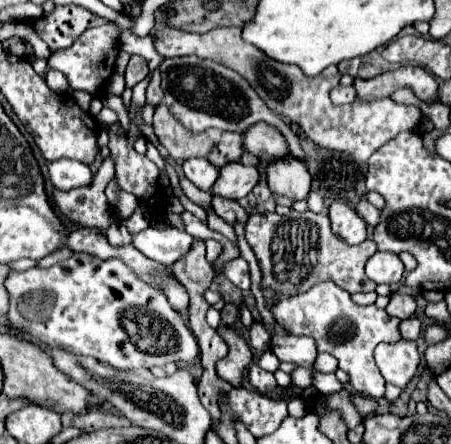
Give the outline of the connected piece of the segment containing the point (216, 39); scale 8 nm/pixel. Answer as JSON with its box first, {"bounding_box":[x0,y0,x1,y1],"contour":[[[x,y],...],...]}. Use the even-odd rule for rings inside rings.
{"bounding_box":[155,26,419,162],"contour":[[[165,26],[155,34],[155,48],[165,58],[175,56],[197,56],[197,58],[209,58],[213,62],[219,62],[227,68],[233,68],[239,72],[253,90],[259,94],[259,98],[281,116],[289,116],[291,122],[295,122],[309,140],[319,144],[321,148],[335,150],[335,152],[349,152],[355,156],[355,160],[367,162],[367,158],[393,140],[399,132],[413,130],[419,118],[417,106],[397,104],[391,98],[375,100],[375,102],[353,102],[349,106],[335,106],[329,100],[331,88],[337,86],[341,74],[337,72],[337,66],[325,68],[317,76],[305,76],[301,68],[295,64],[283,64],[273,58],[269,58],[265,52],[261,52],[257,46],[245,42],[241,38],[241,28],[213,28],[205,34],[197,32],[183,32],[173,26]]]}

